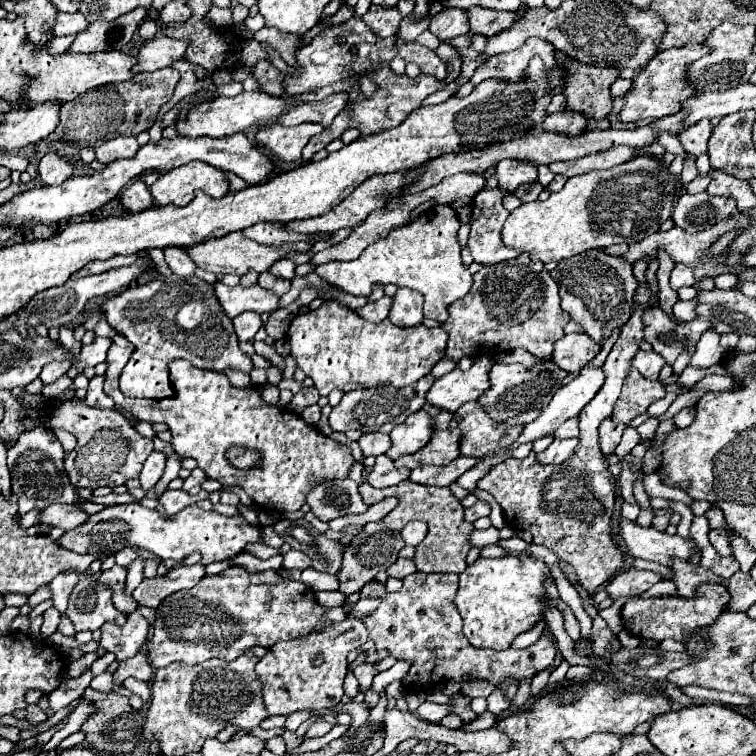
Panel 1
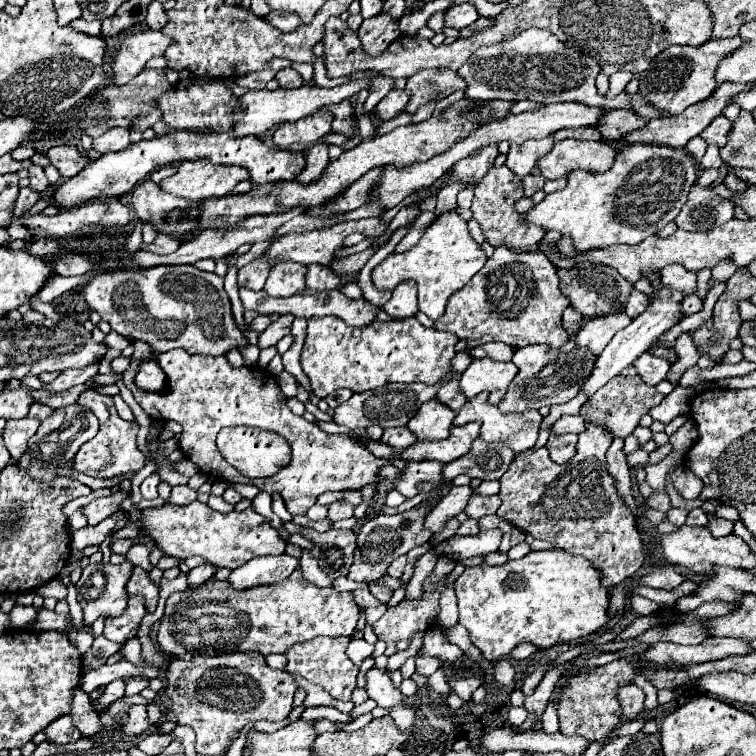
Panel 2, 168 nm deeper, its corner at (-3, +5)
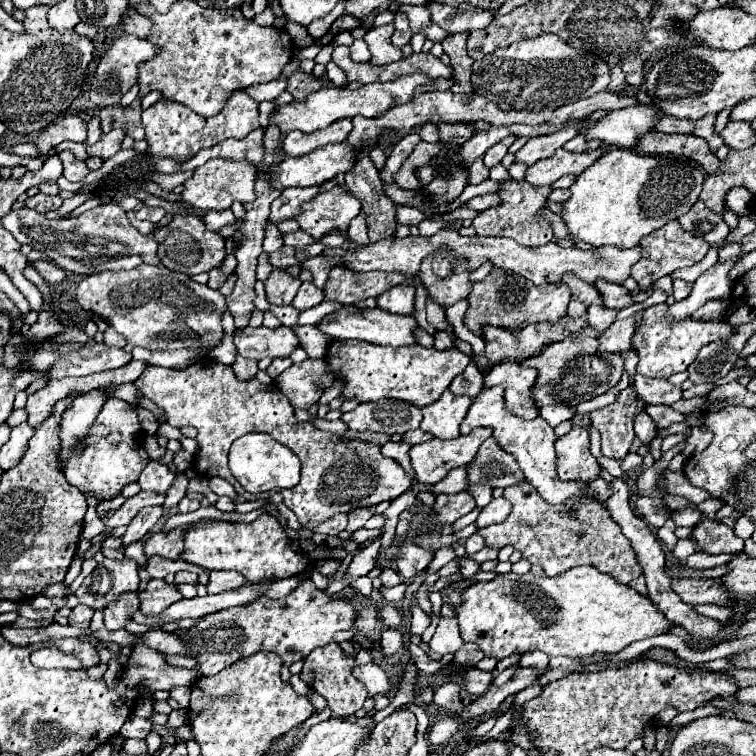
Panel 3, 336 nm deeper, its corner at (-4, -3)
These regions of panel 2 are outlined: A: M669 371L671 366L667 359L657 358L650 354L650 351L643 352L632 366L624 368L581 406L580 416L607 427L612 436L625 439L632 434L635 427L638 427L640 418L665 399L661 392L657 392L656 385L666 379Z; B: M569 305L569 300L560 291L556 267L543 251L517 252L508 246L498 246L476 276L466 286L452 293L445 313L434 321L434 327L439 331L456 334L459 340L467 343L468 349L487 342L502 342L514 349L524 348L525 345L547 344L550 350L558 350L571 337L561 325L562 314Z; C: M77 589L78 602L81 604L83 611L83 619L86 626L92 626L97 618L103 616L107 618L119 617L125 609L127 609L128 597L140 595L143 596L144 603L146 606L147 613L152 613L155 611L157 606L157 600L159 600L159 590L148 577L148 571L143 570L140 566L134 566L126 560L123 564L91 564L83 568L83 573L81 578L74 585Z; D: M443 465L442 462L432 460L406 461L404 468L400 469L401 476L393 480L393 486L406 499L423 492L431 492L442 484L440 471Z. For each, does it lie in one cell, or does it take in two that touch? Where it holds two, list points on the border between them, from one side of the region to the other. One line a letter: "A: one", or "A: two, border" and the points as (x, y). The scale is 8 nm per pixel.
A: two, border (632, 366), (646, 383), (655, 386)
B: one
C: two, border (134, 566), (124, 586), (125, 593), (128, 596)
D: one

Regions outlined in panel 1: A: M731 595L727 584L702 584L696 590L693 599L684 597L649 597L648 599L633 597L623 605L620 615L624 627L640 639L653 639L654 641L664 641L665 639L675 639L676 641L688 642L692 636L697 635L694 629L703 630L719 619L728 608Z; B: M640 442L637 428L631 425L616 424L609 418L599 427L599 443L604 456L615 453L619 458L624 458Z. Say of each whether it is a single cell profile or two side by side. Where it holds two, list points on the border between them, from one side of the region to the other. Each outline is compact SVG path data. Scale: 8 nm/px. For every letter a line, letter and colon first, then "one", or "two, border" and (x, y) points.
A: one
B: two, border (627, 426), (622, 431), (619, 442), (615, 447), (615, 452)

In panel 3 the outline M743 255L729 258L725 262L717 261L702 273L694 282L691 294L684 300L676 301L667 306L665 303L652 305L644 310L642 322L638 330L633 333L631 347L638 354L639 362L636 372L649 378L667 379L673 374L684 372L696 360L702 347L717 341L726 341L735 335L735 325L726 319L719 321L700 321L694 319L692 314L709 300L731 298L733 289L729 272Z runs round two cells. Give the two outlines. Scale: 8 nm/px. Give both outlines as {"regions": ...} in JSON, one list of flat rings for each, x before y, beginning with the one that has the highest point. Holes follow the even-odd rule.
{"regions":[[[740,255,725,262,717,261,714,266,710,266,692,284,693,290,686,299,676,301,668,307,669,320,681,322,687,316,692,317,692,314,709,300,731,298,734,281,729,277,729,272,742,257,743,255]],[[665,303,652,305,644,310,642,322,633,333,631,347,638,354,636,372,649,378,667,379,673,374,684,372,696,360,702,347,717,341,726,341,735,335,735,325,726,319,719,321,700,321,687,316,681,322,669,320]]]}

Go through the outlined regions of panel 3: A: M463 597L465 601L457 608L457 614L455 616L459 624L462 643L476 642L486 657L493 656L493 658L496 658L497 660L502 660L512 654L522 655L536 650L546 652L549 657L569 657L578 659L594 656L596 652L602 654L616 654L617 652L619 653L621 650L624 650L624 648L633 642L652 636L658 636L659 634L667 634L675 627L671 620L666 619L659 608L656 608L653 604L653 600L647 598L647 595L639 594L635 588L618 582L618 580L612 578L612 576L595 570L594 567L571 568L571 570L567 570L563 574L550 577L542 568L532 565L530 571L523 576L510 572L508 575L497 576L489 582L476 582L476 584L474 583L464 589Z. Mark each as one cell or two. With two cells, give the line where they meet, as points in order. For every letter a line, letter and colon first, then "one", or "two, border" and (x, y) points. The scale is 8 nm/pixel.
A: one

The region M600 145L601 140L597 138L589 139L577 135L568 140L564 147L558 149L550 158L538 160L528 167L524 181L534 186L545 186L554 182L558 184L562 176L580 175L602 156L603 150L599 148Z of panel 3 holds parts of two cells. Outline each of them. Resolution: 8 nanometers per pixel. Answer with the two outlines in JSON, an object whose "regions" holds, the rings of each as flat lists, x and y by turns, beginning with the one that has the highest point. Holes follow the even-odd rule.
{"regions":[[[577,135,564,144,564,149,567,152,584,153,595,151,599,149,600,145,601,140,597,138,589,139,589,137]],[[561,147,550,158,538,160,528,167,524,181,534,186,552,185,554,182,558,184,562,176,582,174,602,156,602,151,599,148,591,152,574,153,567,152,564,147]]]}

